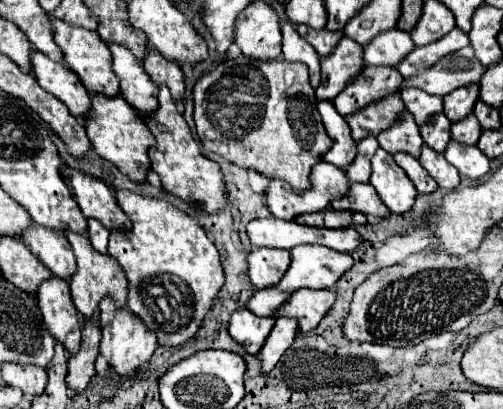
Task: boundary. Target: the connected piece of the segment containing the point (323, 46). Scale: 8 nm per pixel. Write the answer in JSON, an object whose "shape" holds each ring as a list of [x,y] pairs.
{"shape":[[[299,25],[297,27],[297,33],[303,37],[303,39],[307,39],[315,49],[317,49],[317,53],[321,55],[321,57],[327,57],[331,51],[333,51],[333,47],[341,41],[341,37],[343,37],[343,33],[341,31],[327,31],[327,29],[311,29],[311,27],[307,27],[307,25]]]}

